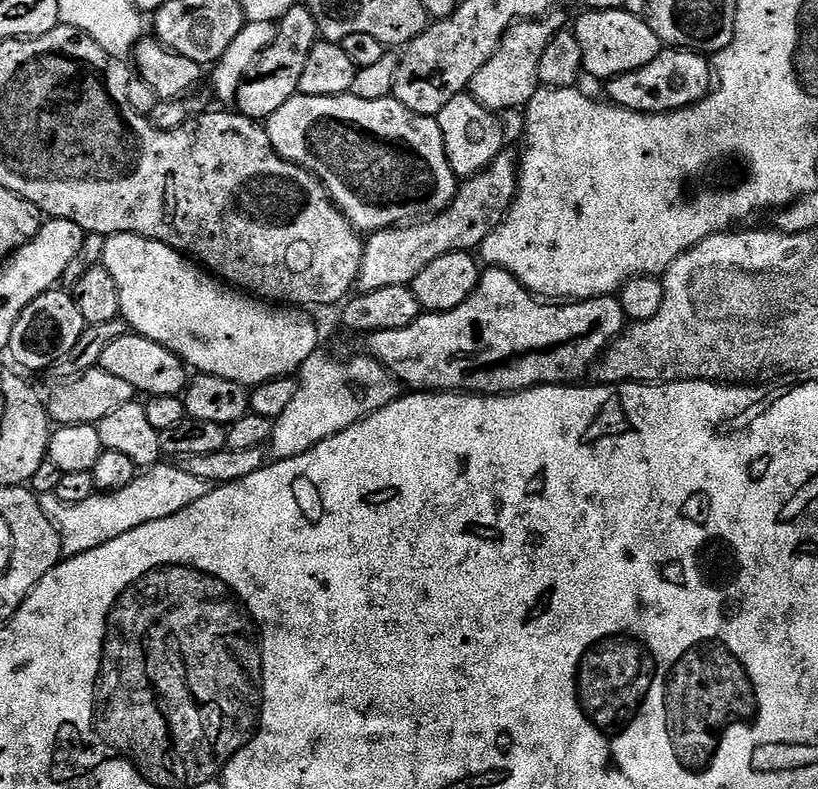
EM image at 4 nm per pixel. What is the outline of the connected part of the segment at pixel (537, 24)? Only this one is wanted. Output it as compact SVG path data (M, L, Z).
M552 18L521 20L513 24L490 62L486 62L486 66L474 74L468 87L469 95L494 113L525 107L541 87L538 62L542 62L542 54L556 37L557 31L558 25Z

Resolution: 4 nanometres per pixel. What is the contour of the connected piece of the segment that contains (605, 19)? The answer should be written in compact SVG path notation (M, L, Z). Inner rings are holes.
M627 10L613 12L585 11L585 16L574 25L578 38L578 46L582 46L582 62L584 72L589 77L607 82L618 74L626 74L630 70L638 70L646 66L662 51L662 45L654 30L646 26L646 22L638 19Z

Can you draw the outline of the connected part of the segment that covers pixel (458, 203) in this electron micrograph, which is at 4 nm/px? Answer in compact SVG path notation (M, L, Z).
M505 150L501 152L498 158L494 158L494 162L490 162L490 166L486 166L486 170L482 170L476 176L467 177L457 187L456 196L448 203L448 207L443 212L433 215L431 218L425 219L423 222L408 222L403 226L383 228L381 232L371 233L364 240L364 257L362 258L362 266L360 267L360 277L356 280L356 288L360 292L369 292L370 290L382 290L382 286L402 286L403 284L411 285L414 278L418 278L418 274L422 274L422 270L426 270L426 266L430 266L430 262L434 262L434 258L442 258L442 254L450 254L451 252L472 252L479 249L480 243L499 228L500 223L508 217L508 212L512 209L512 203L516 197L516 185L518 183L518 160L515 155L511 156L511 151Z

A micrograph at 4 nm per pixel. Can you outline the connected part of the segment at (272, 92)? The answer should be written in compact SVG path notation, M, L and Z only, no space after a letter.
M296 3L276 24L274 42L248 67L248 73L238 86L235 111L248 120L266 122L274 114L274 110L286 106L286 102L290 102L290 98L300 91L302 69L306 66L306 58L310 58L310 50L314 50L318 43L319 35L314 14L303 3Z

